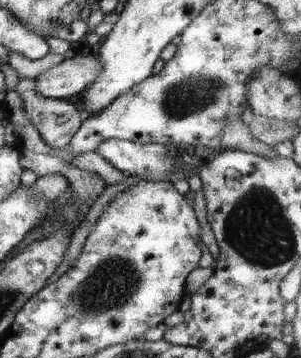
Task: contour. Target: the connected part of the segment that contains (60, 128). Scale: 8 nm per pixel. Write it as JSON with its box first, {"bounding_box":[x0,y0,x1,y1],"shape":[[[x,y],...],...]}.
{"bounding_box":[16,77,87,147],"shape":[[[19,77],[16,91],[23,100],[28,117],[33,119],[35,129],[41,133],[49,147],[66,147],[87,118],[86,112],[77,99],[41,97],[37,91],[33,91],[33,86],[34,80]]]}

